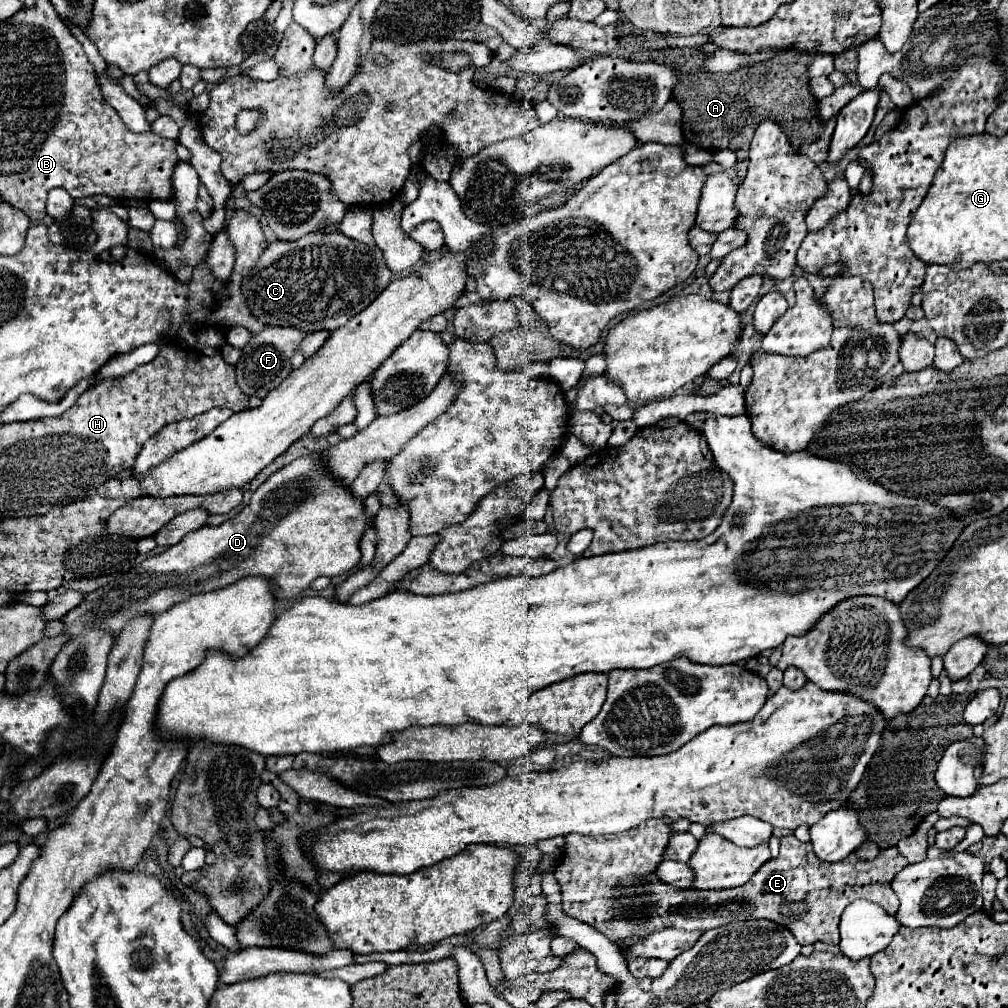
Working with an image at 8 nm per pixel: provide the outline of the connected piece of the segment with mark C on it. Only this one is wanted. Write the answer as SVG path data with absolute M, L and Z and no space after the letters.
M310 233L298 241L274 241L268 243L256 265L242 279L242 295L250 307L250 313L264 325L296 327L304 333L328 329L334 331L360 311L364 311L392 281L378 247L368 247L360 241L346 237L344 233Z

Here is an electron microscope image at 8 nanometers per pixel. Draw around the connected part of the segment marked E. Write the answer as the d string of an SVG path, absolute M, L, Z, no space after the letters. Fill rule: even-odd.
M650 819L642 825L616 835L608 836L584 836L578 833L566 835L566 847L560 863L556 865L554 877L558 879L562 887L562 907L568 915L588 923L590 927L598 929L602 935L606 935L612 941L634 941L644 939L654 931L676 927L676 929L702 929L708 931L712 927L728 925L730 921L744 921L744 919L770 919L774 923L784 925L792 931L792 935L798 939L800 945L822 941L826 945L838 945L840 933L838 923L842 911L856 899L868 899L884 907L888 915L896 915L898 911L898 897L892 891L890 883L902 871L908 867L908 859L898 853L896 847L880 849L874 861L862 861L856 857L856 853L850 853L846 859L838 863L828 863L816 857L810 843L800 843L794 835L780 837L780 857L774 861L768 861L758 869L754 877L742 889L724 889L724 891L706 891L698 893L694 889L674 889L670 885L662 885L658 877L654 877L654 865L662 861L662 853L670 839L670 827L664 821Z

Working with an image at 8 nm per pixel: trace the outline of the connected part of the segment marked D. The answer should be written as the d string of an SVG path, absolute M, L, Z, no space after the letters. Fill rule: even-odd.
M318 453L300 457L288 467L270 475L252 495L252 505L248 503L230 521L216 527L206 525L194 533L188 533L180 543L148 557L124 577L88 593L78 607L74 607L62 617L64 635L68 639L76 639L82 629L94 627L104 629L116 637L124 629L124 625L136 615L148 613L150 617L156 617L158 613L168 611L172 605L184 601L190 595L216 591L250 575L270 579L272 593L276 599L292 599L304 589L308 589L310 583L322 575L340 577L354 571L360 559L358 543L368 523L370 519L364 515L364 503L354 501L354 497L350 497L350 489L342 489L342 485L338 485L334 477L322 477L322 469L318 469Z

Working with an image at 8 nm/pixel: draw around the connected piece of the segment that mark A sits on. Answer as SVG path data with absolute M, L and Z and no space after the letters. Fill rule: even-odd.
M714 45L708 53L698 51L698 47L668 49L658 59L664 65L680 69L678 83L674 85L674 101L682 107L684 113L682 131L686 143L706 151L732 149L738 155L736 169L742 179L746 169L746 165L742 163L748 161L748 151L744 151L744 145L750 145L754 131L762 121L780 121L780 127L788 135L794 149L800 149L802 145L814 143L818 139L824 125L818 117L818 101L810 95L806 77L806 69L812 63L814 55L784 51L772 61L744 65L732 73L710 73L704 69L704 61L714 49Z

